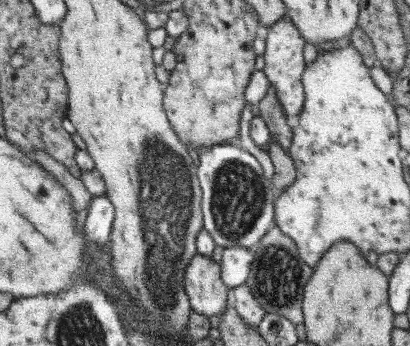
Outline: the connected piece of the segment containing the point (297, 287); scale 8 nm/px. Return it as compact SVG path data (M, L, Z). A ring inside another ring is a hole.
M276 224L261 242L251 247L254 254L253 268L247 279L255 298L261 301L267 313L277 313L290 318L295 324L305 320L303 300L305 286L313 274L313 268L307 266L299 252L298 244Z

